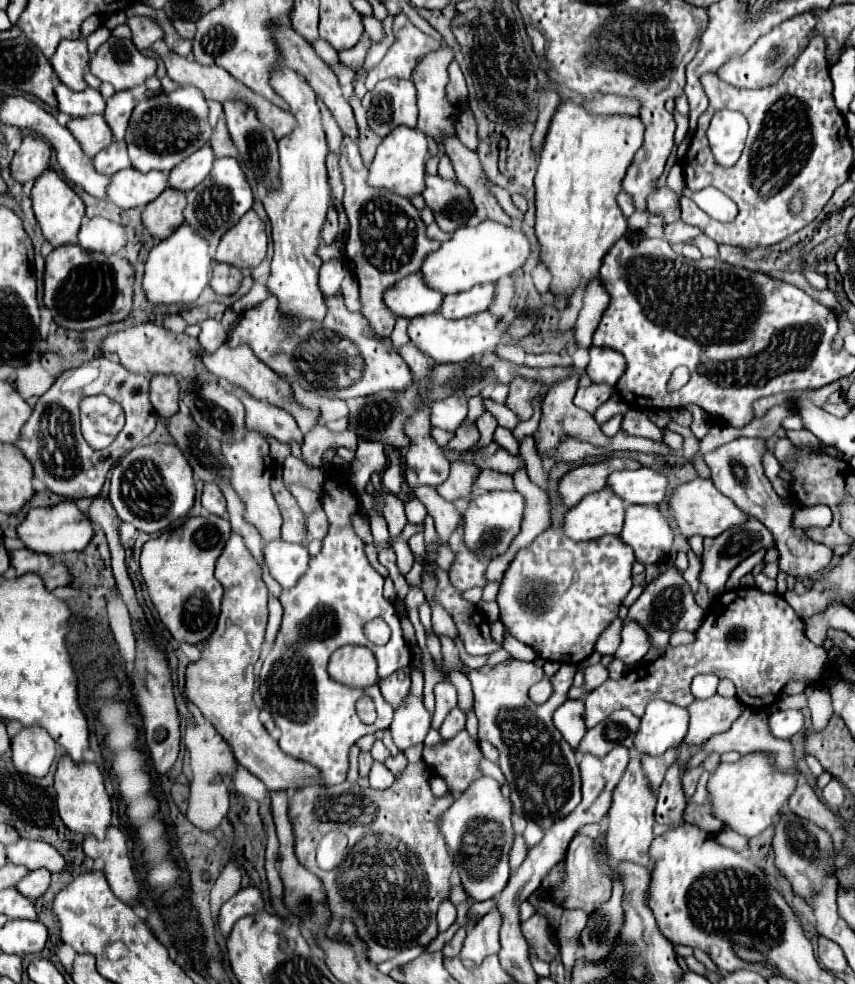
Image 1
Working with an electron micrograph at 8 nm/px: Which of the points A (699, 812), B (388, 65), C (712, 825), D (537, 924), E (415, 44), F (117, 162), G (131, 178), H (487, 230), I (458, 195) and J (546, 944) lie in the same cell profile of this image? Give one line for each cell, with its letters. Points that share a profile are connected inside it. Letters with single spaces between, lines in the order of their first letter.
A C
B E
D J
F
G
H
I

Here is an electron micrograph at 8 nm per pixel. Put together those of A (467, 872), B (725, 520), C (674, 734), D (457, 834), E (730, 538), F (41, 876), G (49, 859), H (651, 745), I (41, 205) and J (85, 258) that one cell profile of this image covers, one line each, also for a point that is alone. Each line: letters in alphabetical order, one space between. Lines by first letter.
A D
B
C H
E
F
G
I
J

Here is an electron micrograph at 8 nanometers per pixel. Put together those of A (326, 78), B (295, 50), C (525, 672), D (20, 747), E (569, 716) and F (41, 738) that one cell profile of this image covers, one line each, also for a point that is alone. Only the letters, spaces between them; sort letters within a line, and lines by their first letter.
A B
C
D F
E

